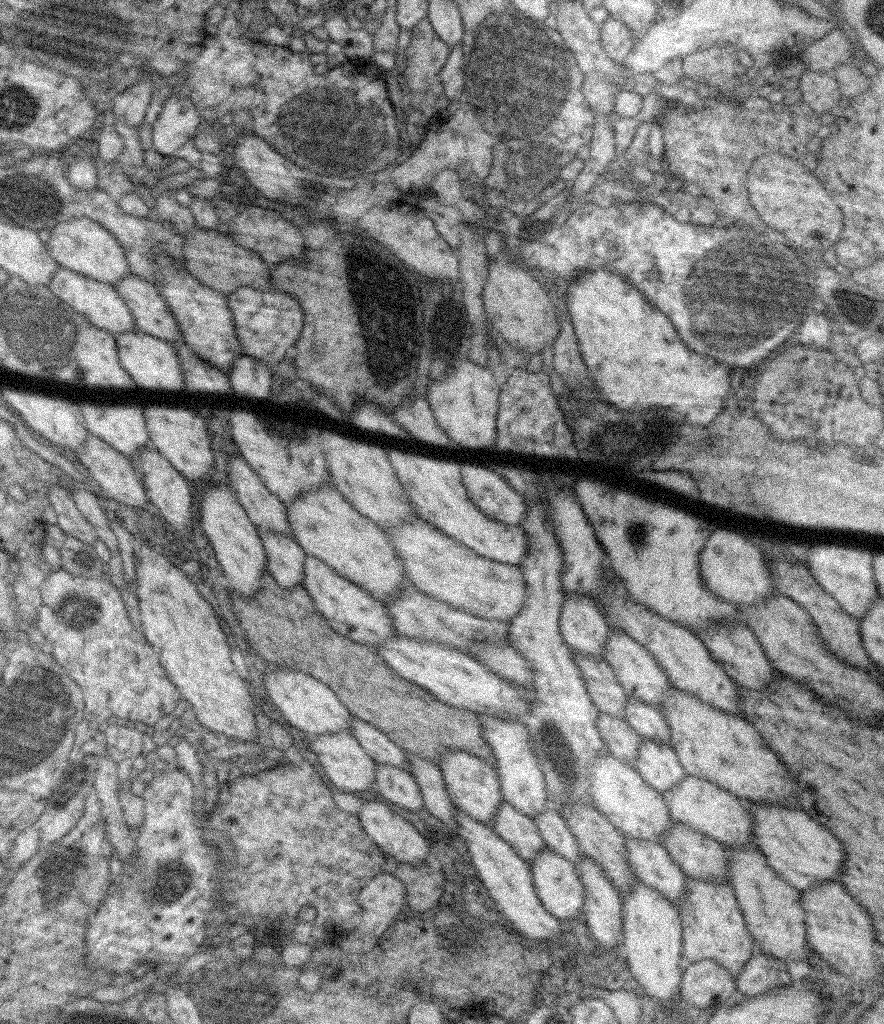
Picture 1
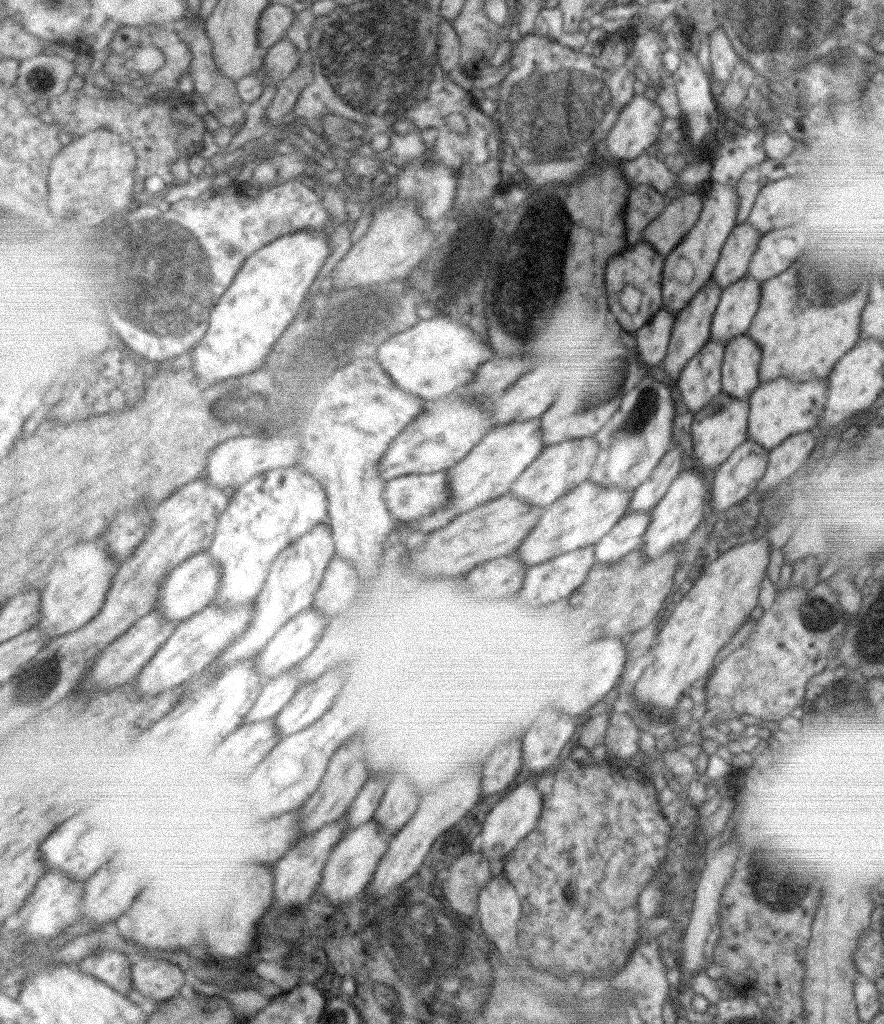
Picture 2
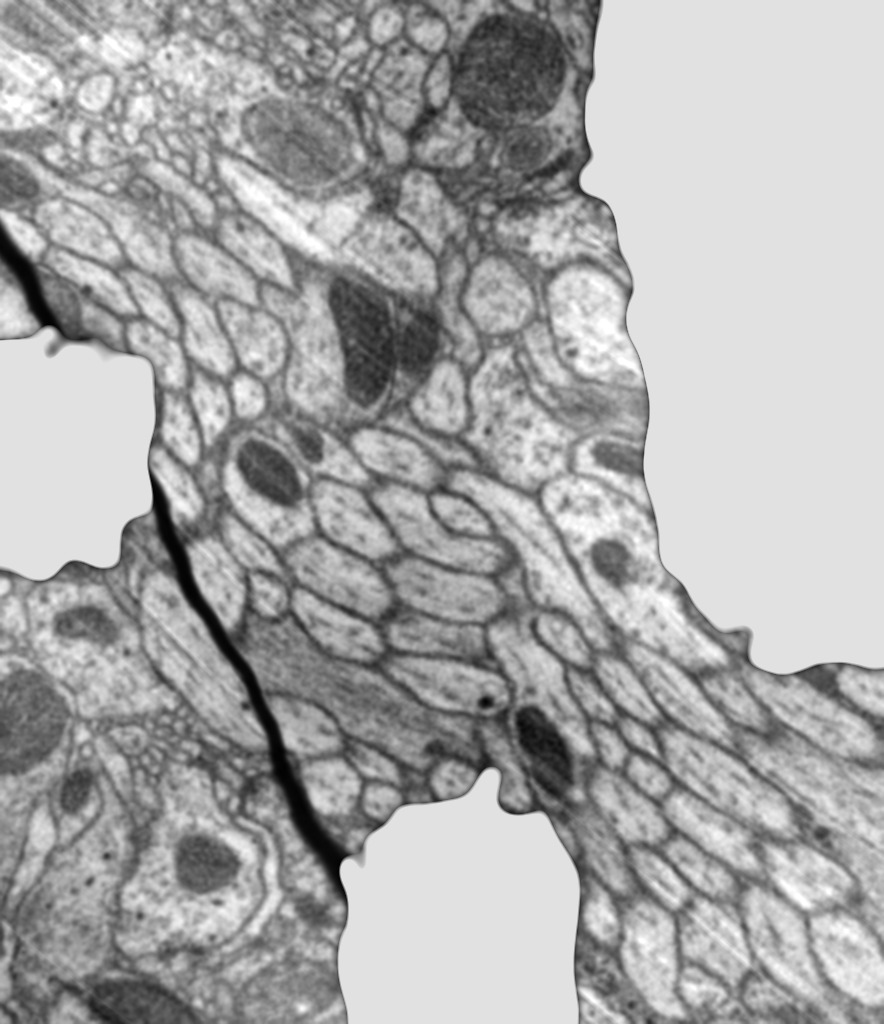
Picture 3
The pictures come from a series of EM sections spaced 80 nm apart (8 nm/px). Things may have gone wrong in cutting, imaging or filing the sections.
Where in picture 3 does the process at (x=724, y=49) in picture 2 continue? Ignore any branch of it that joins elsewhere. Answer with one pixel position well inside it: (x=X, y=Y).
(x=95, y=96)

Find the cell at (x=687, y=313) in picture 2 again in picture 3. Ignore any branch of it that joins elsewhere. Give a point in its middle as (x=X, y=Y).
(x=211, y=399)

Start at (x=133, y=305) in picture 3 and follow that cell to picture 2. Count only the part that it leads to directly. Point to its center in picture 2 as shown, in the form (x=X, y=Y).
(x=774, y=251)

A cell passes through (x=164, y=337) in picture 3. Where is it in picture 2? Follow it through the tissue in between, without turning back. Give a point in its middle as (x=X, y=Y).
(x=737, y=304)

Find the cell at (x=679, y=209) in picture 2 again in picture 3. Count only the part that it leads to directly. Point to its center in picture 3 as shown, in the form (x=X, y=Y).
(x=206, y=265)

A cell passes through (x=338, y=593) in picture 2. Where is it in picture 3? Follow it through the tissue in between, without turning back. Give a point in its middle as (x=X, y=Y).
(x=559, y=632)

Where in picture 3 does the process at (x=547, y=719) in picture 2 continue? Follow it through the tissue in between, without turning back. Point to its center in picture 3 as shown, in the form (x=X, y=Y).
(x=335, y=788)

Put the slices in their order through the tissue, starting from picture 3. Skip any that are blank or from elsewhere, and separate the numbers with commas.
3, 1, 2

